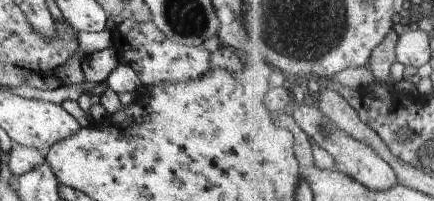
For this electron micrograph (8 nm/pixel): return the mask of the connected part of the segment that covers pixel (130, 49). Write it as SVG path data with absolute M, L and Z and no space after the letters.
M123 19L121 23L111 26L111 28L113 31L111 44L118 58L132 68L144 87L149 87L160 81L175 83L188 79L197 79L211 68L216 58L201 45L187 47L166 38L151 20L137 23L130 19Z

